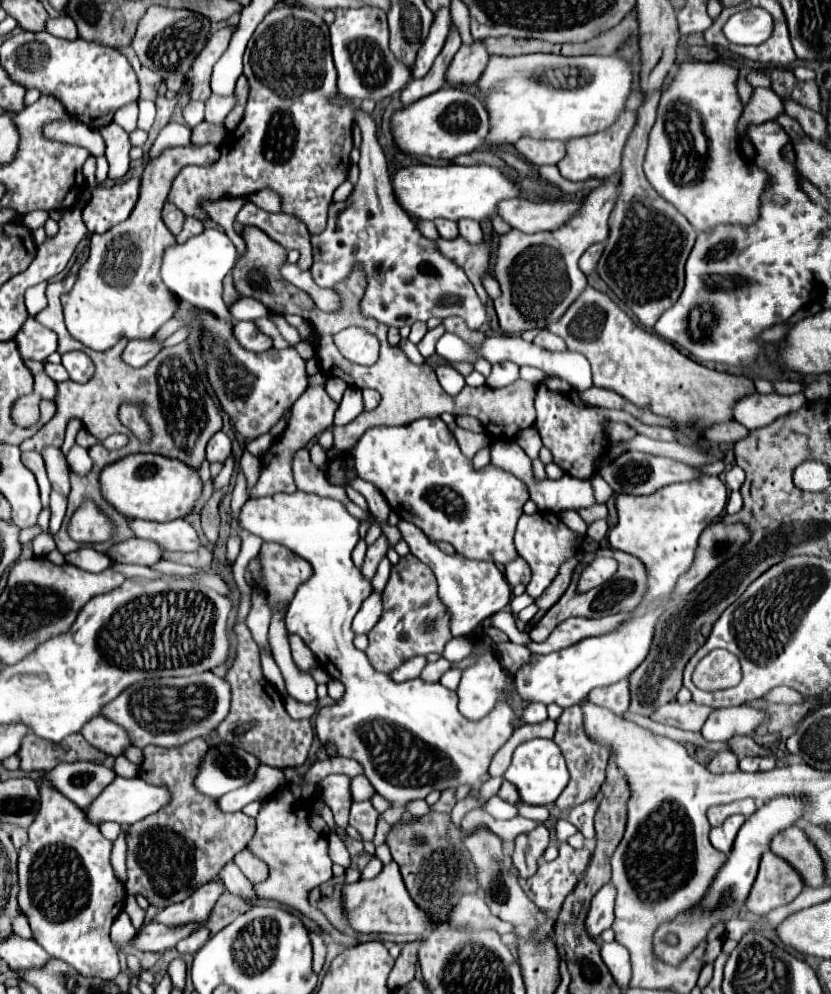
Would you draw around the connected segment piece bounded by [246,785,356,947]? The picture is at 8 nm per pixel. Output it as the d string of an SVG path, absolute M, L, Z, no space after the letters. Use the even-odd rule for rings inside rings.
M292 785L292 787L282 789L278 795L264 801L260 813L256 815L256 833L250 839L246 849L270 867L270 877L264 883L255 885L254 889L262 899L278 901L278 903L298 909L300 913L304 913L306 917L316 921L320 927L330 931L338 941L346 943L348 947L354 947L356 945L354 939L348 939L346 935L334 931L332 925L328 923L328 919L318 909L310 907L310 903L308 903L308 891L322 885L324 881L328 881L333 876L333 862L328 857L326 839L320 839L320 835L316 831L310 831L306 821L300 823L298 813L294 809L294 799L302 787L298 787L298 785ZM292 787L296 789L296 793Z

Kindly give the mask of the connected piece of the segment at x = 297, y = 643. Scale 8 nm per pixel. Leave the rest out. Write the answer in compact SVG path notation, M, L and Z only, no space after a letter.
M288 635L288 643L290 643L290 649L292 649L292 659L294 659L294 663L296 663L302 671L308 671L308 669L316 663L314 653L304 645L304 641L302 641L298 635Z

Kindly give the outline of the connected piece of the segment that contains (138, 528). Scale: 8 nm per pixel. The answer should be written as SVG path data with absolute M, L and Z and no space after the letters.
M132 519L130 529L138 539L154 541L168 551L196 551L200 547L194 527L184 519L174 519L168 523Z

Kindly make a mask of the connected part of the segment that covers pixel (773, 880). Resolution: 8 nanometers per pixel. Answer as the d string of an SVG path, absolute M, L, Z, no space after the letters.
M768 851L762 855L756 881L746 899L746 909L756 915L766 915L768 911L794 901L802 887L802 877L798 877L786 861Z

